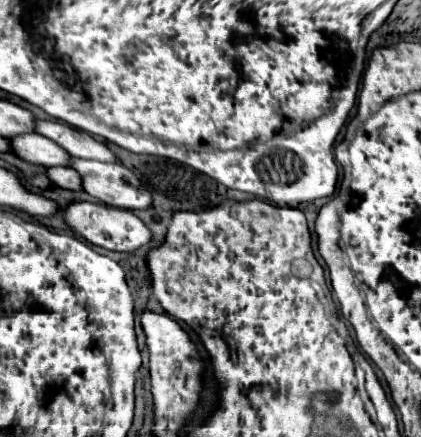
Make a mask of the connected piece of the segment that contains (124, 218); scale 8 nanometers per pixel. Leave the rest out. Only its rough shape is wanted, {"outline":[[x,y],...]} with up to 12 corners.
{"outline":[[96,203],[62,209],[92,245],[132,253],[152,231],[132,213]]}

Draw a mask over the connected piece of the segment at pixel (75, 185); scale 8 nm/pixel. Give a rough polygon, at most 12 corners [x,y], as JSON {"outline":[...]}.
{"outline":[[50,167],[54,185],[70,191],[84,191],[80,175],[70,167]]}

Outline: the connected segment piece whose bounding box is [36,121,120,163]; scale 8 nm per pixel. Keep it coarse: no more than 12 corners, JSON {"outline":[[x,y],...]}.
{"outline":[[36,121],[36,133],[74,157],[120,163],[106,143],[66,123]]}

